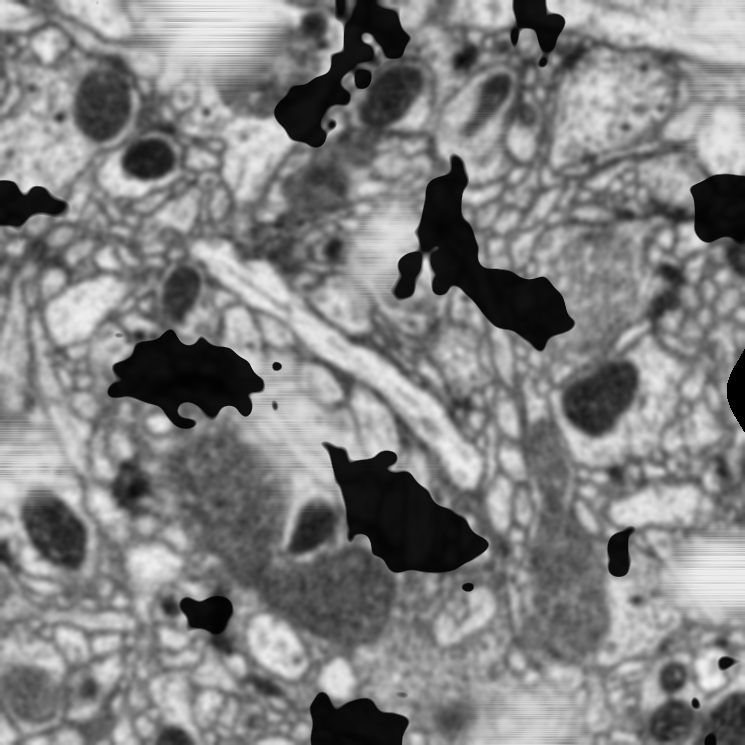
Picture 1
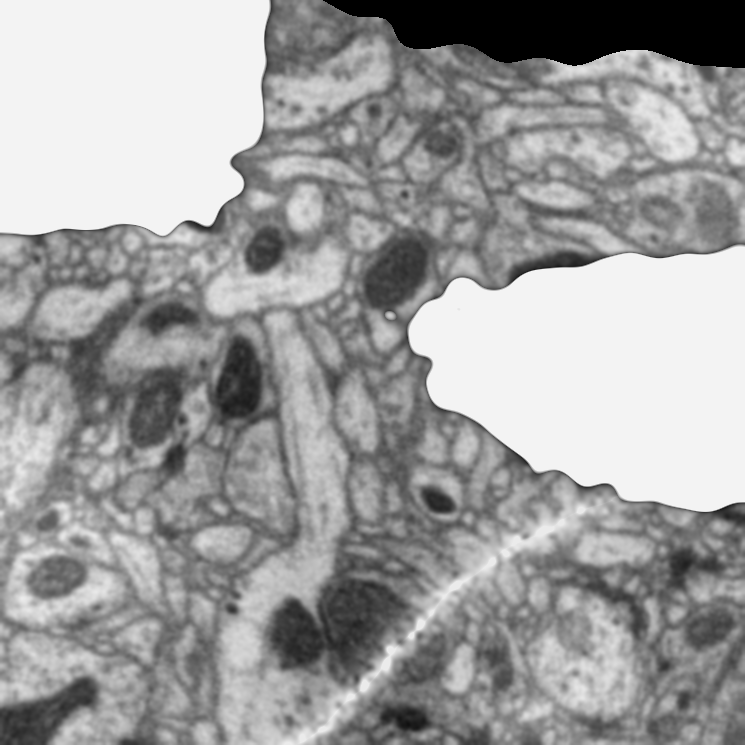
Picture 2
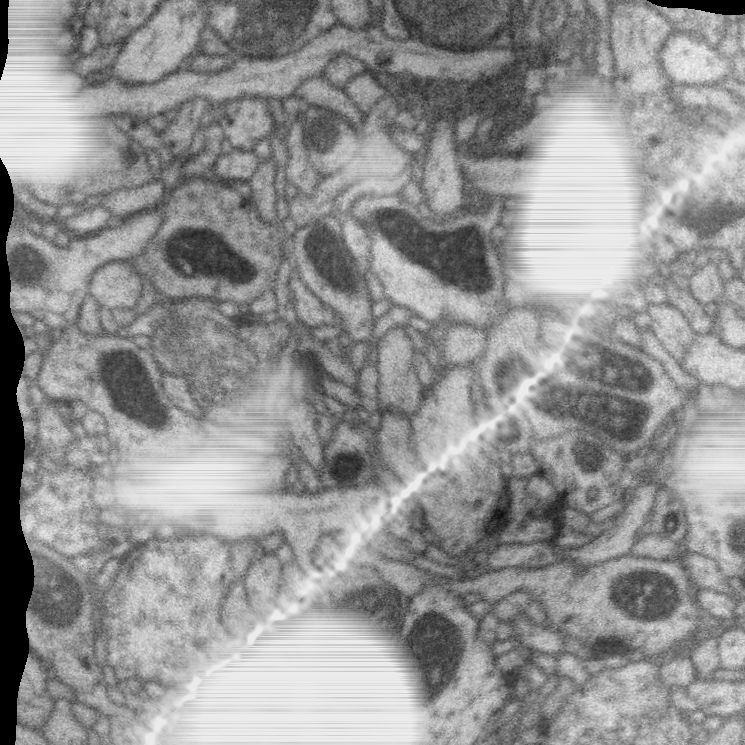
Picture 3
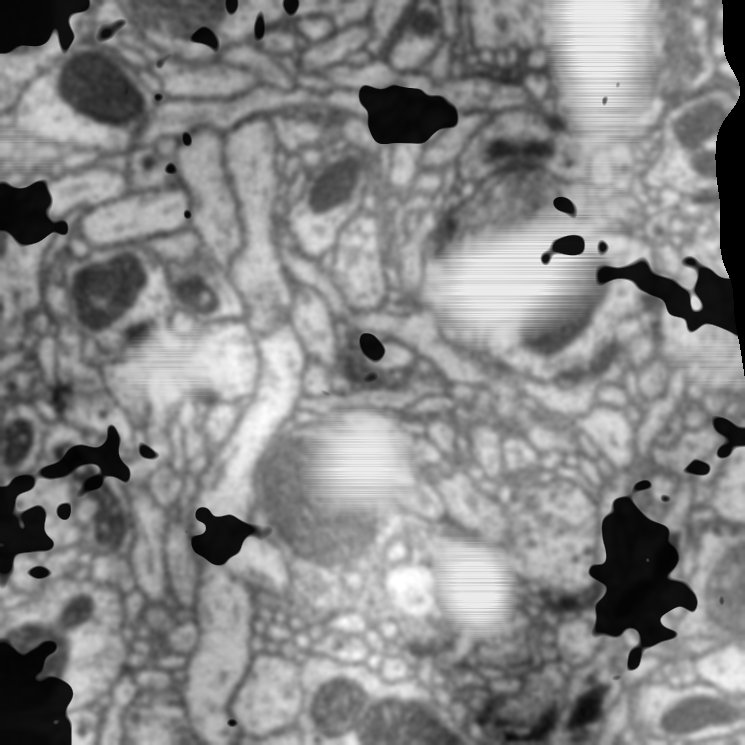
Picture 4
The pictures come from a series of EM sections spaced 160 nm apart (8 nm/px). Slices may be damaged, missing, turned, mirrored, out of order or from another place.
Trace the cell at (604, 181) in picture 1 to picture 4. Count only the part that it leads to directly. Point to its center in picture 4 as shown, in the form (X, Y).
(452, 143)

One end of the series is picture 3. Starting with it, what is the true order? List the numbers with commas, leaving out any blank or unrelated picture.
3, 2, 4, 1

